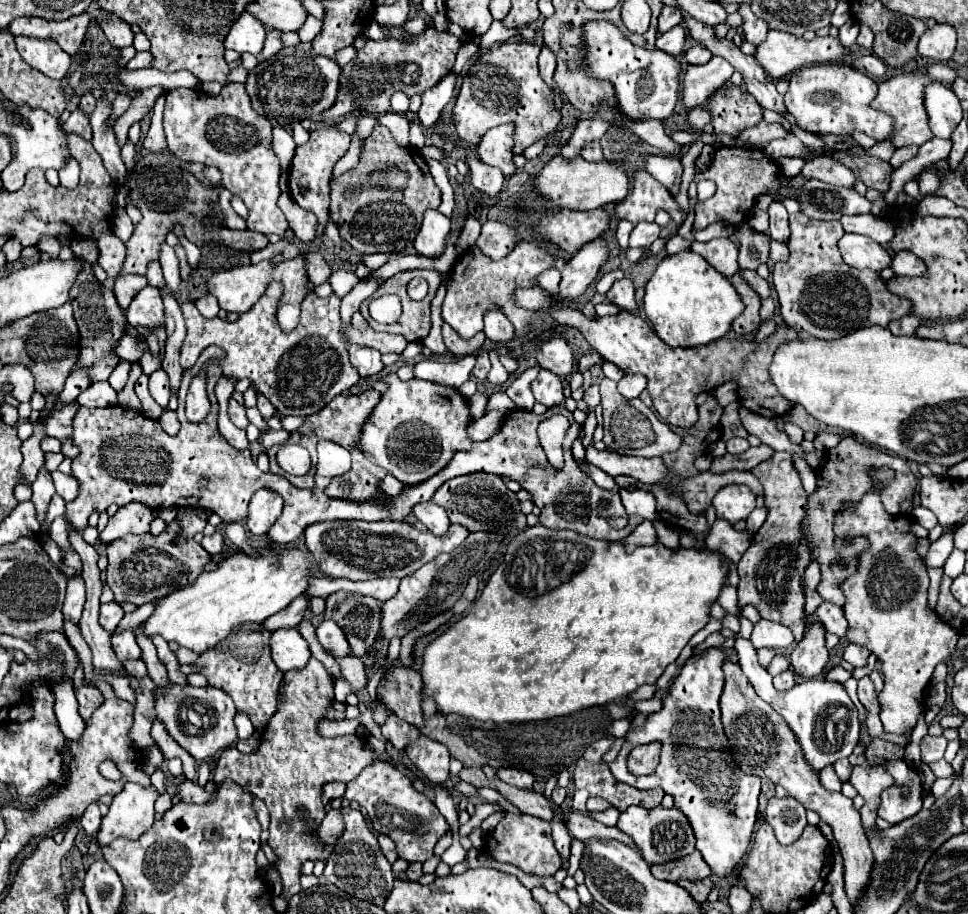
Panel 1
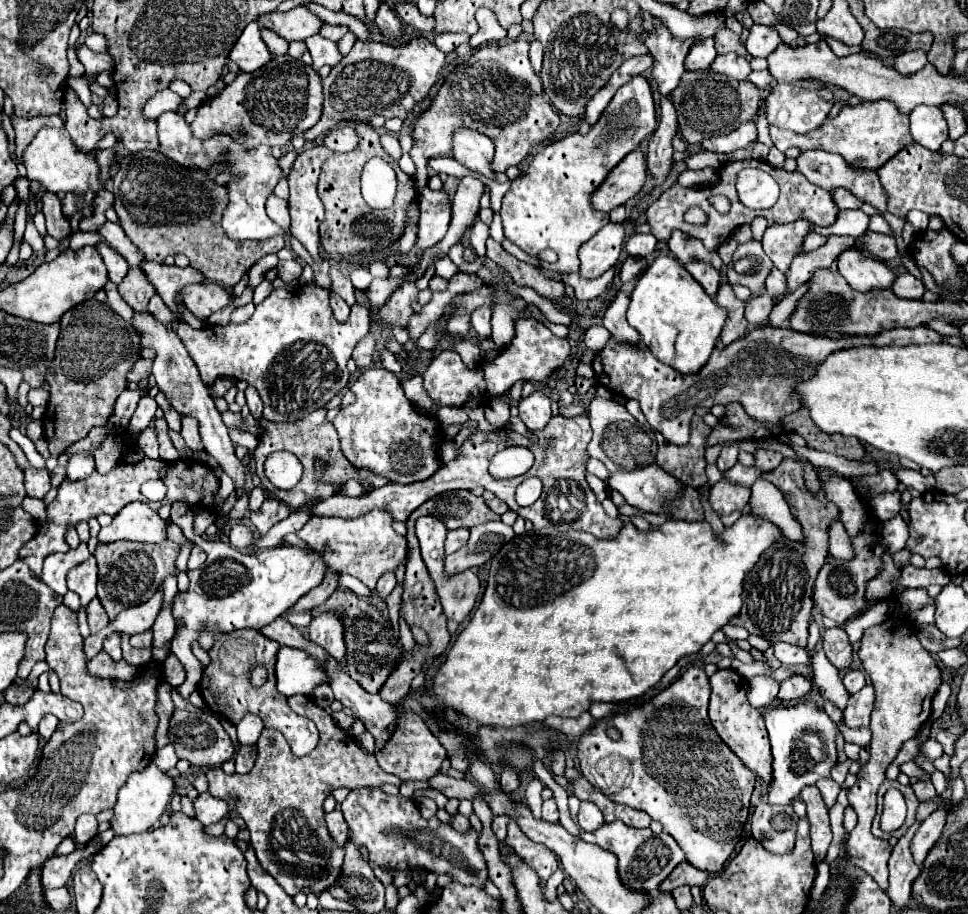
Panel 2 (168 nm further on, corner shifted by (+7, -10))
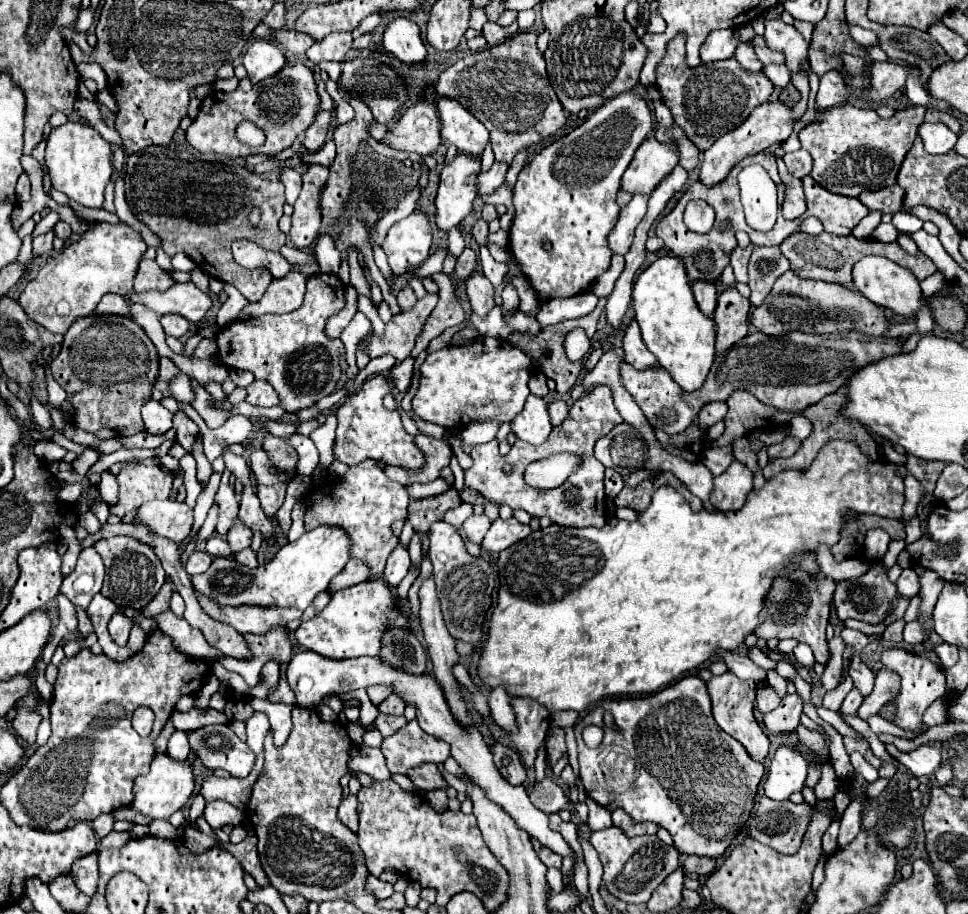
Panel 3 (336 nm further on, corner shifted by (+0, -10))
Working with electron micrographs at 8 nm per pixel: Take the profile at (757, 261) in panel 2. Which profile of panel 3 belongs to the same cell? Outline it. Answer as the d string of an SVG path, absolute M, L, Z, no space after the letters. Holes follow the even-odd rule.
M756 246L748 262L748 286L752 290L750 302L760 306L772 290L772 284L790 268L778 246Z

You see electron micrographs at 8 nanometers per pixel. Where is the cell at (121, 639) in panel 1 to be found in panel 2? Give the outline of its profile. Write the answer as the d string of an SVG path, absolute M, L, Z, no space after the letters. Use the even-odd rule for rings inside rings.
M109 634L103 642L103 650L113 658L113 660L121 660L121 636L119 634Z

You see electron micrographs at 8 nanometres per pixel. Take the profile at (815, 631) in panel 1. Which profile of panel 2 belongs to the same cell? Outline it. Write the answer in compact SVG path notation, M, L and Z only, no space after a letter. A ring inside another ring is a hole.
M797 674L797 676L793 676L793 678L789 678L789 680L785 680L781 684L781 690L777 694L777 702L779 704L787 704L791 700L799 700L809 690L811 690L811 680L805 678L805 676L801 676L801 674Z

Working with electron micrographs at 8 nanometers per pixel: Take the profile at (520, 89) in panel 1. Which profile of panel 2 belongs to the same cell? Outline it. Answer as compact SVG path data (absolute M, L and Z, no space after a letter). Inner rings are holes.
M523 38L517 40L505 40L505 42L495 42L481 46L475 50L465 62L457 64L449 78L443 82L439 92L433 96L429 108L419 114L415 124L411 126L411 138L413 146L409 150L409 156L415 162L415 174L413 174L413 184L421 190L427 182L427 160L435 156L451 156L451 136L453 130L459 126L477 130L485 136L489 136L495 144L495 156L491 162L491 168L495 172L505 172L509 166L517 166L525 160L529 150L537 144L541 144L555 128L559 126L559 114L553 110L553 106L545 100L543 88L541 88L541 78L535 74L529 62L529 42Z

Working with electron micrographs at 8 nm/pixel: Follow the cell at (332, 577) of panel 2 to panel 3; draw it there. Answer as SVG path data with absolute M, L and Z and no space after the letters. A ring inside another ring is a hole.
M350 558L348 564L344 566L344 570L330 582L328 594L334 594L334 592L338 592L338 590L344 590L344 588L348 588L348 586L352 586L352 584L364 582L366 578L368 578L368 568L366 568L362 562Z

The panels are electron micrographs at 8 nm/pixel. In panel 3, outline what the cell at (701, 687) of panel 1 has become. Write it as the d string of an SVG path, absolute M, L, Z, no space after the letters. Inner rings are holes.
M686 676L680 682L656 692L654 696L606 700L588 712L574 726L574 732L578 740L580 776L588 796L608 810L624 808L634 822L650 820L666 828L674 838L674 846L682 854L694 854L712 860L722 858L750 818L756 788L764 776L764 766L754 762L738 740L726 732L720 732L720 726L716 726L712 718L712 702L706 682L698 676ZM604 712L614 716L618 730L604 726ZM590 724L604 730L604 740L598 748L588 748L582 740L582 730Z

